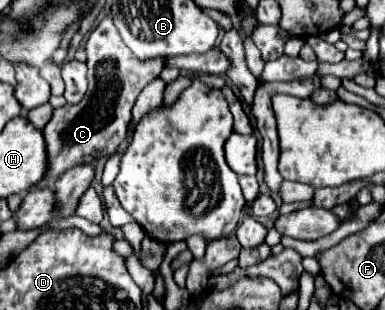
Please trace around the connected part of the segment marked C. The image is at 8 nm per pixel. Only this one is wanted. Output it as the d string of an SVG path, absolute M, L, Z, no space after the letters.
M103 18L99 26L91 32L87 40L87 68L89 68L89 90L79 104L65 104L53 110L51 120L43 128L47 142L47 162L49 170L43 182L33 188L51 188L55 178L69 170L71 166L91 164L101 156L111 156L127 134L131 122L131 108L141 94L141 90L155 78L159 78L165 60L151 58L151 62L139 62L131 50L123 44L111 18Z

